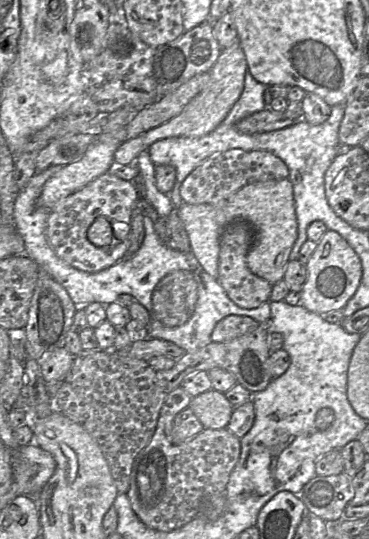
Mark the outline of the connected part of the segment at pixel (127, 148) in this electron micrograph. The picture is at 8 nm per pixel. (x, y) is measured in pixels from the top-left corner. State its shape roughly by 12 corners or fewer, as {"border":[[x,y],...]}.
{"border":[[239,40],[180,114],[122,143],[114,162],[136,162],[158,140],[200,137],[226,118],[248,70]]}

